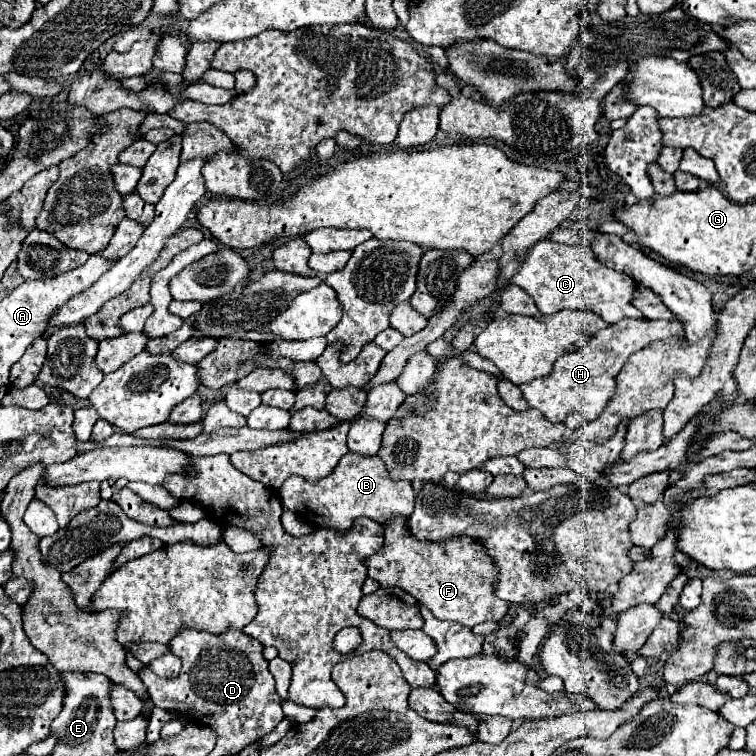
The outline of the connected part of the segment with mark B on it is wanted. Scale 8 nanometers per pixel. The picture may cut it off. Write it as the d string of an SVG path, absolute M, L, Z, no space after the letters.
M347 453L337 463L331 475L315 483L303 477L289 477L277 493L285 509L291 509L301 519L311 521L313 527L329 529L349 529L357 517L369 517L381 525L387 525L395 517L411 515L411 509L415 505L415 493L411 483L393 481L377 455L359 457L357 453Z

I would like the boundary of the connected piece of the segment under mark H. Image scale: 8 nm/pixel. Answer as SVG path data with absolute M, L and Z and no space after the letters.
M623 319L599 331L587 345L575 349L573 353L561 355L555 361L551 375L523 383L519 385L519 389L523 391L523 397L527 399L527 403L539 409L551 423L563 423L569 413L581 413L585 421L591 421L607 407L611 393L615 393L615 377L621 371L627 357L633 351L647 347L651 341L667 339L667 337L683 337L681 321Z

